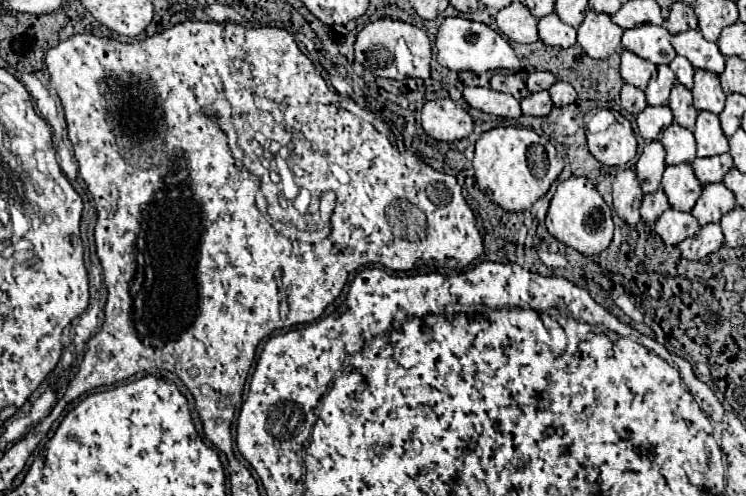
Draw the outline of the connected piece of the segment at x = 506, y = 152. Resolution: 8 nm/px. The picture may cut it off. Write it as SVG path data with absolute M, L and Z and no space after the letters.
M493 127L485 131L475 145L473 169L479 189L487 193L491 201L505 211L525 211L543 197L559 177L563 171L563 157L545 135L537 135L533 129Z

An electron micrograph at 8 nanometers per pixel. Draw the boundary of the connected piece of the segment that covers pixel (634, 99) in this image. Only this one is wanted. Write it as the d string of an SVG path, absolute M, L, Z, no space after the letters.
M625 83L621 89L621 109L625 109L627 113L637 115L639 111L643 111L647 107L647 99L645 93L641 89L635 89L635 85Z

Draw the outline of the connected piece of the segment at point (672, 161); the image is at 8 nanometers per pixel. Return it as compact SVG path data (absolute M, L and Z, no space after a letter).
M671 123L665 133L663 133L663 139L661 139L665 151L667 151L667 165L677 165L677 163L693 163L695 159L695 137L693 137L693 131L691 129L683 129L681 125L675 125Z

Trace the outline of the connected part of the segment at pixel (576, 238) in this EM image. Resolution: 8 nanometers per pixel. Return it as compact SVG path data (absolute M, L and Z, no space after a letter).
M569 177L567 181L561 181L557 185L557 191L551 199L547 219L545 219L547 231L565 243L567 247L573 247L575 251L583 255L595 255L609 247L613 239L613 219L607 203L595 189L595 185L587 177Z

